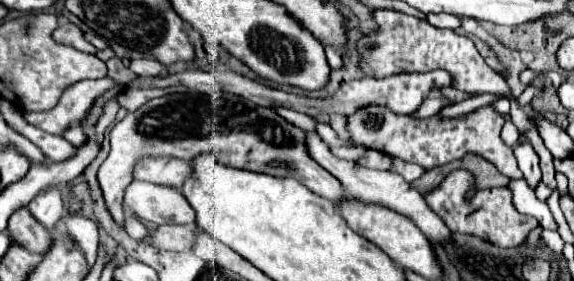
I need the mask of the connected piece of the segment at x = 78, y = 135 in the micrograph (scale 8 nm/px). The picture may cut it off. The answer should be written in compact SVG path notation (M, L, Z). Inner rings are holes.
M72 125L72 127L70 127L70 131L66 131L66 133L64 133L64 137L66 137L74 147L84 145L84 143L86 143L86 139L88 139L88 137L86 137L86 133L84 133L84 129L82 129L80 125L76 125L76 127Z

